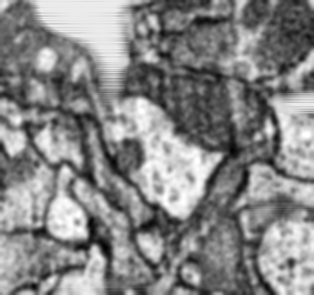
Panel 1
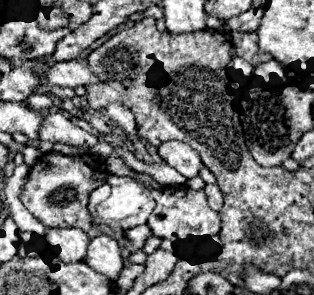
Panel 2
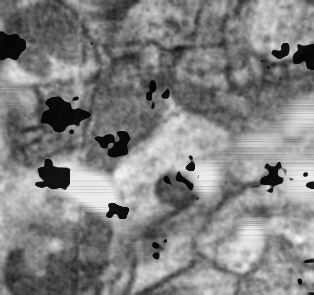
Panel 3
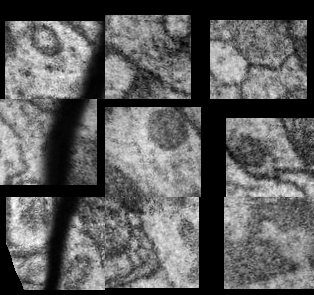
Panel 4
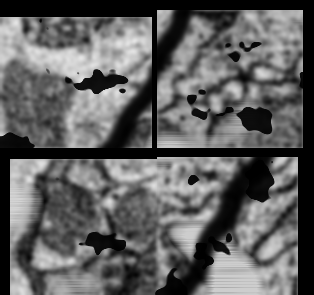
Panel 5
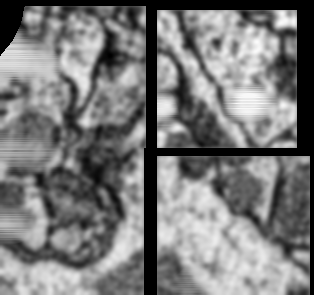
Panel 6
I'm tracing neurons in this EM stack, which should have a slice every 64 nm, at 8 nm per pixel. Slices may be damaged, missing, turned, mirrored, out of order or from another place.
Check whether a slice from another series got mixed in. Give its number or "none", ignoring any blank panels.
2

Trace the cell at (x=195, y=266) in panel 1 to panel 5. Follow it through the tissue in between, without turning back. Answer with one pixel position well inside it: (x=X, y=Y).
(x=284, y=236)

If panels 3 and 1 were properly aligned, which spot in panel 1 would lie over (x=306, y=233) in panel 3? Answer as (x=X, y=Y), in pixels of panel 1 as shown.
(x=85, y=290)

